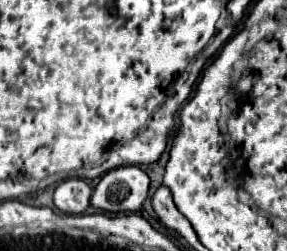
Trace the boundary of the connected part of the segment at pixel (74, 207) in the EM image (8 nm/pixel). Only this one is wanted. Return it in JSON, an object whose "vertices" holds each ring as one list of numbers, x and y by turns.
{"vertices":[[64,180,54,192,54,206,64,214,82,214,90,206,92,190,84,180]]}

